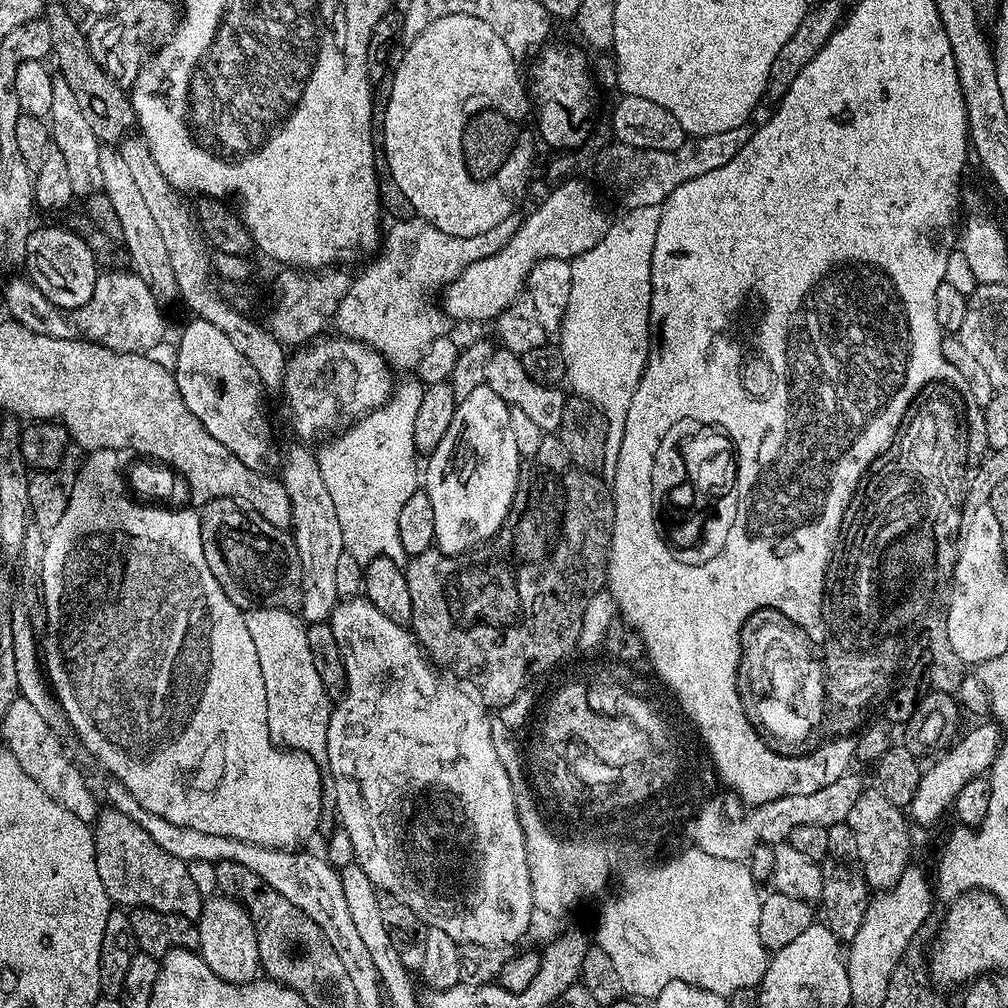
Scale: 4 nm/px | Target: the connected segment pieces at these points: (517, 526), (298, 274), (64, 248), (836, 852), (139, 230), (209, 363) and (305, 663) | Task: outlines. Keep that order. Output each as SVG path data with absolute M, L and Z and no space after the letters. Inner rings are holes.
M556 438L544 439L542 446L538 446L538 454L530 457L529 464L532 465L529 468L527 465L521 471L520 481L504 524L487 544L463 556L448 556L433 546L427 548L422 554L411 557L404 568L406 586L410 586L410 602L414 605L410 631L415 636L416 643L424 649L433 665L439 666L441 669L443 669L442 667L449 668L454 675L461 676L465 680L465 682L463 681L465 685L473 684L477 688L475 691L478 693L479 699L492 710L499 710L504 705L514 702L514 698L527 689L524 687L527 686L531 676L539 678L545 667L565 659L571 653L568 651L579 645L582 634L582 614L585 613L590 598L594 598L594 594L598 594L605 587L608 574L608 547L612 541L614 510L616 509L616 502L609 485L597 473L587 472L574 464L559 439Z
M333 266L309 274L304 270L284 270L280 284L276 288L276 297L272 300L272 309L268 312L266 327L278 343L296 350L309 342L315 341L321 335L324 327L331 325L336 318L336 311L346 298L346 290L350 290L353 282L351 275L347 276L345 269Z
M64 226L63 228L33 227L26 242L24 264L26 269L28 268L27 275L37 290L47 296L49 302L59 309L75 310L90 302L98 275L98 263L81 235Z
M845 822L828 828L826 834L826 854L818 862L822 870L822 894L819 907L824 907L822 922L841 942L851 942L858 934L858 926L866 918L870 899L868 883L864 881L864 871L858 858L858 842L854 842L854 830Z
M104 146L100 150L100 164L104 183L102 191L110 198L114 211L118 214L118 222L122 222L124 234L122 244L126 249L131 271L150 286L157 300L161 302L176 300L180 287L174 276L174 266L170 264L170 253L166 250L165 243L162 242L162 233L158 230L158 225L154 222L146 201L142 199L142 194L126 167L126 161L115 147Z
M199 318L189 321L178 339L178 366L174 373L186 406L190 406L202 426L206 426L234 458L250 466L250 470L275 473L281 467L282 452L280 456L272 424L268 421L264 383L254 374L254 366L246 362L242 350L238 350L218 326L210 326L210 322Z
M255 606L244 612L244 621L246 630L250 630L250 638L254 638L254 646L258 650L258 662L262 666L262 682L266 682L266 722L270 730L270 738L276 743L277 748L301 752L316 764L327 765L326 730L334 704L328 698L322 681L314 670L313 655L307 638L309 625L297 613L287 612L281 608Z

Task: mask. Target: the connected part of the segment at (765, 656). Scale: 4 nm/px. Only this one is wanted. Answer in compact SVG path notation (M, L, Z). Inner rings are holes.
M760 608L750 616L740 631L740 665L736 671L736 689L742 710L752 727L760 734L764 745L779 756L799 755L817 743L815 732L824 720L826 697L824 694L825 669L820 669L812 648L798 640L801 628L776 608Z

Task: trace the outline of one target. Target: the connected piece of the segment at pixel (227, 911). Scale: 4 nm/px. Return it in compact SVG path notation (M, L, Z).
M216 894L204 900L198 921L200 929L200 957L218 978L228 984L249 984L261 975L260 951L255 923L247 908L236 898Z

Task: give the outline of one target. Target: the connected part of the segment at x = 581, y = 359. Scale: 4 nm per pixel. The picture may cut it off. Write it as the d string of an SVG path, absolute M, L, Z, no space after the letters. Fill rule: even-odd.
M606 237L592 249L592 256L586 254L586 262L571 261L572 285L570 286L570 302L566 306L564 326L558 333L558 347L566 362L566 384L575 395L589 400L608 423L608 441L606 442L606 458L603 475L610 478L618 466L618 450L622 442L622 434L626 430L626 413L630 411L630 402L634 398L634 390L638 390L638 382L648 364L650 347L650 262L652 256L624 256L620 250L610 246Z

